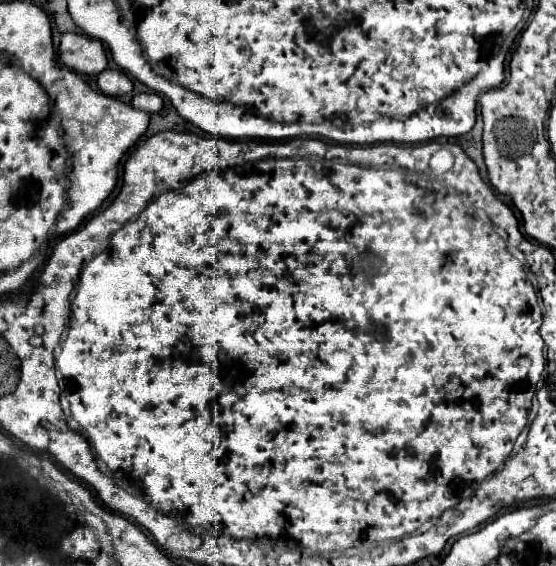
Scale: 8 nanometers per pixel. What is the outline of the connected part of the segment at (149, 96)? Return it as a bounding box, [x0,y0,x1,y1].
[131,92,163,112]

